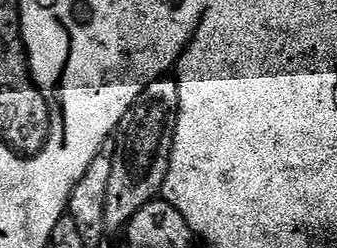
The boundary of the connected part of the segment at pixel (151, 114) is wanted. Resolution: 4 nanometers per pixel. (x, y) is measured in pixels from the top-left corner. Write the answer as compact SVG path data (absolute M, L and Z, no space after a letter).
M166 76L152 82L118 124L115 135L117 146L112 147L111 180L107 183L106 231L124 231L135 212L139 212L139 208L143 208L161 194L167 180L178 112L179 88L172 77Z

